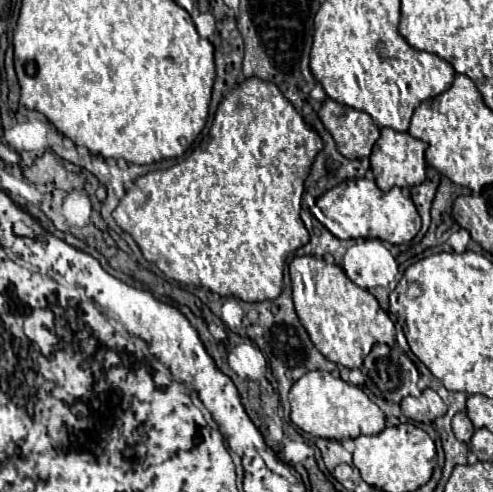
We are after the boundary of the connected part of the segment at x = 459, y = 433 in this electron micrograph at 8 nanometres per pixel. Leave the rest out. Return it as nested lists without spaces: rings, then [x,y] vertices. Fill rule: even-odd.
[[[458,412],[454,418],[452,418],[452,430],[456,434],[456,438],[460,442],[470,442],[472,434],[474,434],[474,424],[470,422],[470,418],[466,416],[466,412]]]

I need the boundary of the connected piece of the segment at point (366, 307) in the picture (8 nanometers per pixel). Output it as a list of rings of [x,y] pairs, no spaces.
[[[314,256],[294,258],[290,264],[292,299],[296,314],[310,334],[312,344],[336,364],[360,368],[364,356],[378,342],[396,346],[394,322],[380,308],[378,300],[364,288],[356,286],[340,266],[326,264]]]

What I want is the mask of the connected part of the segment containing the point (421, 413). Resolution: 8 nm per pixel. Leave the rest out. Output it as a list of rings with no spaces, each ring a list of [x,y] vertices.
[[[426,388],[418,398],[414,396],[406,396],[402,402],[400,402],[400,408],[404,412],[404,416],[408,416],[410,420],[416,420],[416,422],[434,422],[438,416],[444,416],[446,414],[446,404],[442,402],[442,398]]]

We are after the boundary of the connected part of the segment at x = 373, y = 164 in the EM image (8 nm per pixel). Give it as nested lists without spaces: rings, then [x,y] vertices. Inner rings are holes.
[[[382,128],[380,138],[376,140],[370,154],[370,168],[374,172],[374,180],[382,192],[390,188],[412,188],[424,182],[426,178],[426,160],[424,160],[426,144],[422,140],[412,138],[408,132],[396,132],[392,128]]]

